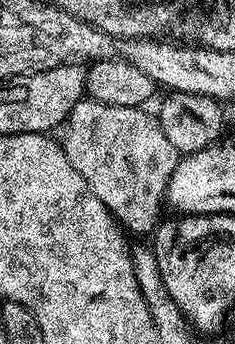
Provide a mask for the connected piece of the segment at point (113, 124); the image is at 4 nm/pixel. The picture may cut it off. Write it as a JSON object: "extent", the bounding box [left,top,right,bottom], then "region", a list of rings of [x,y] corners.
{"extent":[63,97,179,236],"region":[[[82,97],[75,109],[71,109],[63,127],[67,161],[79,169],[79,177],[87,181],[91,193],[107,205],[126,232],[145,236],[156,231],[163,218],[161,206],[166,206],[169,182],[179,158],[179,152],[167,141],[156,114],[147,112],[145,107],[103,105]]]}

